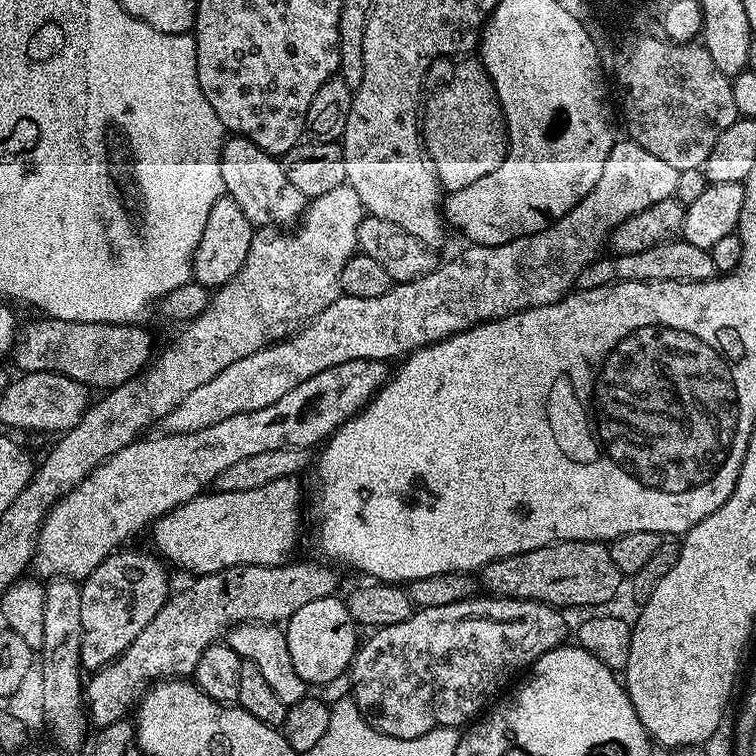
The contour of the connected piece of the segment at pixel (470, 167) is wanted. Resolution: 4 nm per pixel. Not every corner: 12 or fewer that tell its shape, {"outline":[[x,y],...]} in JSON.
{"outline":[[474,61],[425,105],[422,144],[441,189],[508,152],[496,87]]}

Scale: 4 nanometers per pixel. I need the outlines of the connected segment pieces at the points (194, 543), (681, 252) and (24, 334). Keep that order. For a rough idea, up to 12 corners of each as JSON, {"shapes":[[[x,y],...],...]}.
{"shapes":[[[300,488],[205,491],[157,518],[151,547],[196,578],[282,565]],[[683,238],[601,255],[576,275],[585,292],[617,282],[702,282],[709,249]],[[39,318],[10,360],[111,390],[145,371],[135,324]]]}

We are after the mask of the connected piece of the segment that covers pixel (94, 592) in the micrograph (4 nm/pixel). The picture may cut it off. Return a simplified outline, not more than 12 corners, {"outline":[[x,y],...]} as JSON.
{"outline":[[117,550],[79,585],[81,669],[118,659],[168,601],[151,551]]}

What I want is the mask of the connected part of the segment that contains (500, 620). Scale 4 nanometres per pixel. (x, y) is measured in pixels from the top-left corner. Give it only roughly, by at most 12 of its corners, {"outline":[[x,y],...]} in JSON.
{"outline":[[477,594],[375,629],[351,699],[394,738],[475,721],[565,643]]}

